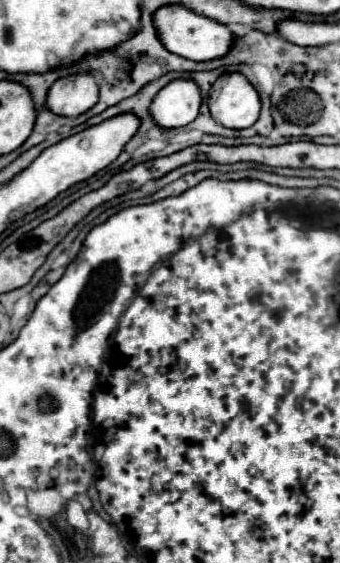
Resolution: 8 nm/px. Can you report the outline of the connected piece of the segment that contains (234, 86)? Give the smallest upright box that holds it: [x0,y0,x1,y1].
[209,73,261,129]

